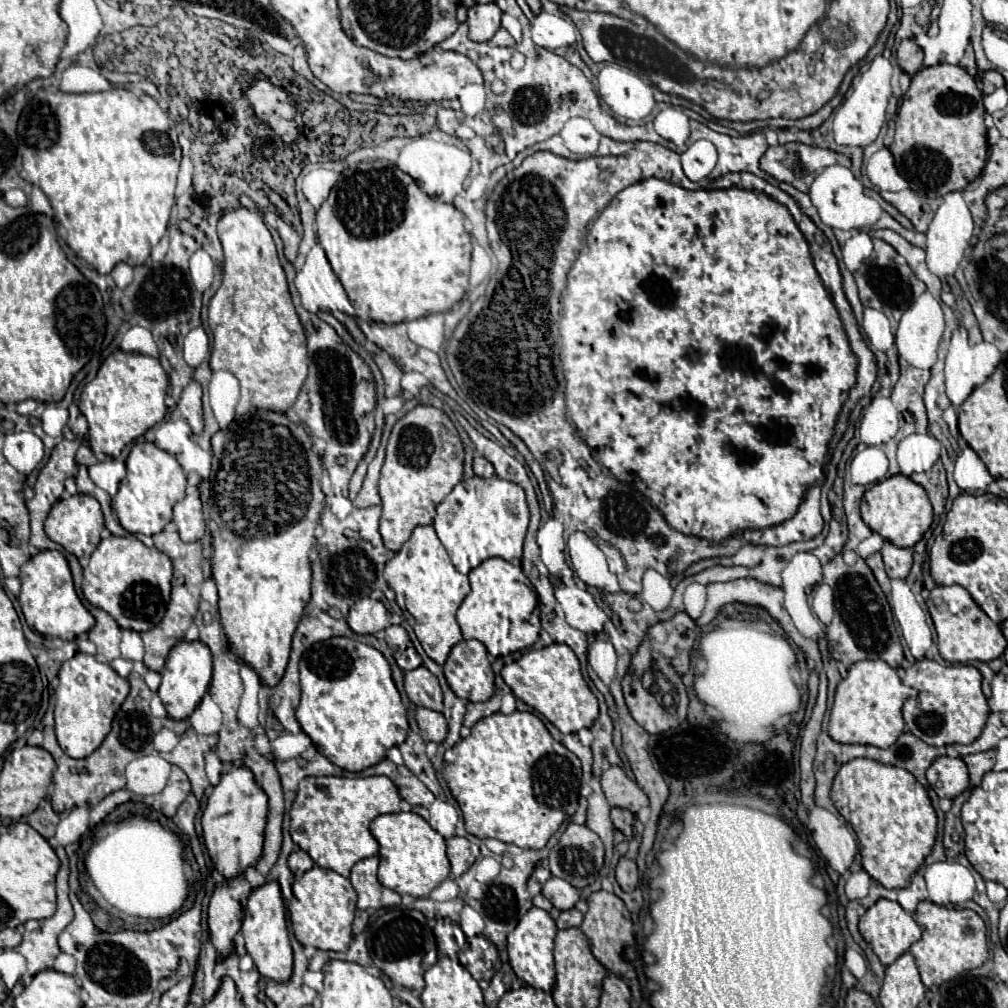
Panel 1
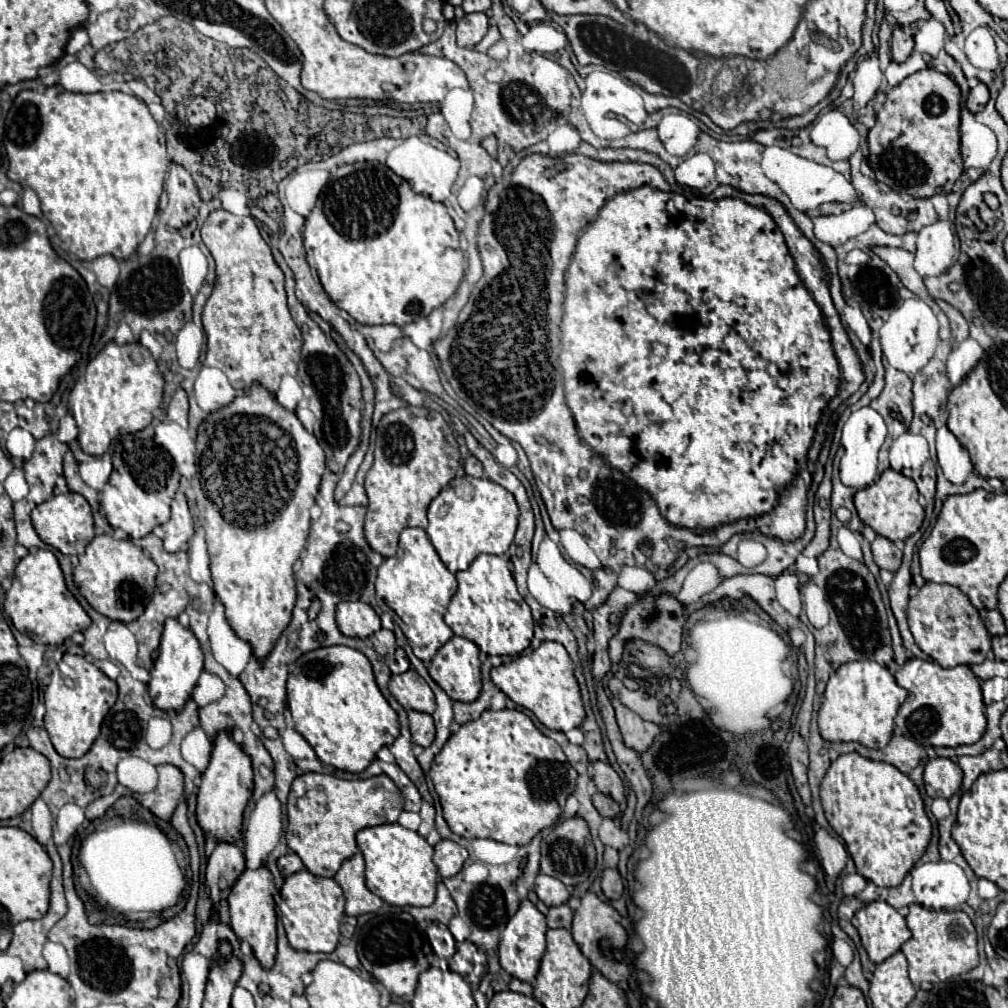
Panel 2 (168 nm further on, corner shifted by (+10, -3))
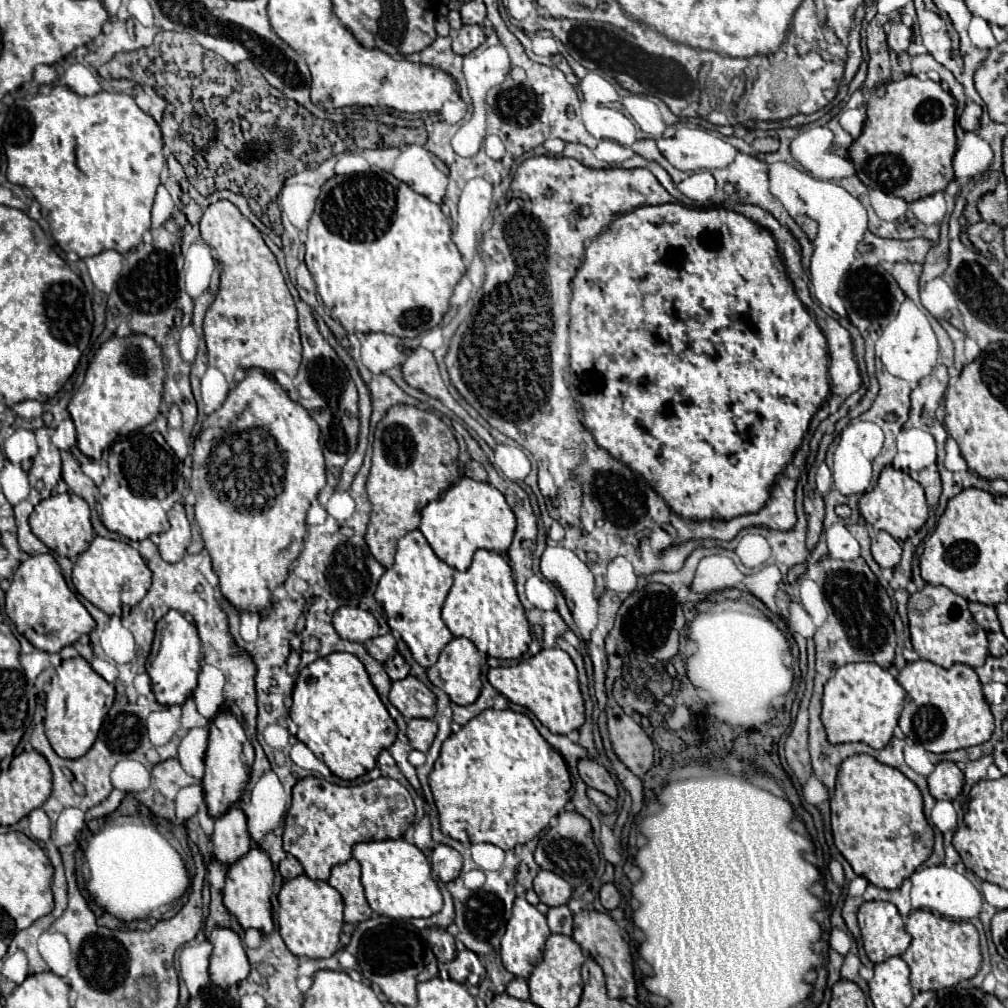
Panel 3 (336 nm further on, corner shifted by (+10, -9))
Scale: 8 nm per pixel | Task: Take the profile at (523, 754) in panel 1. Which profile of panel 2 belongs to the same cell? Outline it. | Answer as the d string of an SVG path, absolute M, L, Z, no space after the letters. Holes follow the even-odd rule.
M516 709L484 711L478 719L464 723L458 733L450 735L442 751L434 757L430 767L436 793L440 797L444 819L450 829L466 839L488 837L506 845L528 845L542 829L552 827L562 815L566 797L574 791L576 771L568 763L560 745L544 737L532 719Z

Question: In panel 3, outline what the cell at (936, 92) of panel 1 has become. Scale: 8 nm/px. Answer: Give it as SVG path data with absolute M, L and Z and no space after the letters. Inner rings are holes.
M914 75L910 77L904 77L904 79L898 79L898 81L884 81L876 87L876 91L870 95L870 99L866 101L866 123L864 123L864 129L860 133L860 137L848 147L848 155L854 163L854 169L856 169L856 175L858 179L870 187L870 189L878 189L878 191L884 191L888 195L894 195L894 197L900 197L904 201L916 201L916 199L922 199L922 197L928 197L930 193L936 193L936 191L944 191L946 185L954 179L954 169L952 169L952 159L954 159L954 153L956 153L956 135L954 135L954 125L956 125L956 99L944 91L940 87L940 83L934 83L930 79L918 79Z

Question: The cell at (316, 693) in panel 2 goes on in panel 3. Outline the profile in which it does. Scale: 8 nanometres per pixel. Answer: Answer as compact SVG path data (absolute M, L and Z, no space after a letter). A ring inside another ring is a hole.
M336 651L304 667L292 697L290 719L298 725L296 737L340 779L352 781L372 771L378 753L396 739L394 719L380 701L364 665L352 653Z

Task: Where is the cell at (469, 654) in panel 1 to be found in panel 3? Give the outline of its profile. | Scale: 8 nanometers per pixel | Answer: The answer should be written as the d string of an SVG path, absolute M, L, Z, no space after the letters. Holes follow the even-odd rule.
M454 637L440 653L436 665L432 665L428 669L428 679L438 689L442 689L452 699L452 703L456 703L456 705L474 703L478 699L478 693L482 687L480 685L480 653L478 653L476 645L466 637Z

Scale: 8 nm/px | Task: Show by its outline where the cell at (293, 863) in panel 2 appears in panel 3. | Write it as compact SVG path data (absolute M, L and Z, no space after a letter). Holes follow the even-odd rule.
M286 855L286 859L280 861L278 871L280 871L280 875L282 875L286 881L288 881L288 879L294 879L294 877L298 877L298 875L304 873L300 861L298 861L296 857L292 857L292 855Z

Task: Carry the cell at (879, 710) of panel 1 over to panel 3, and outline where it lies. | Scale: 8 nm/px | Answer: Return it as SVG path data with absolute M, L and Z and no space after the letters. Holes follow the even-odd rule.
M848 663L836 669L834 677L824 685L822 699L822 723L830 743L862 741L874 749L882 749L892 739L892 731L898 725L900 711L904 707L906 691L898 681L882 669L878 663Z

